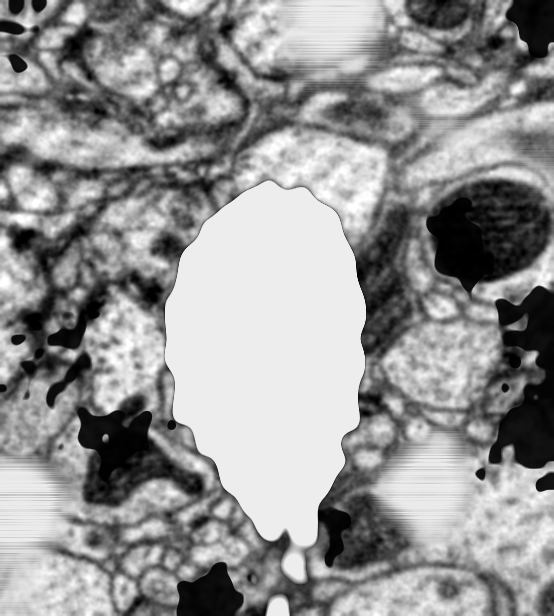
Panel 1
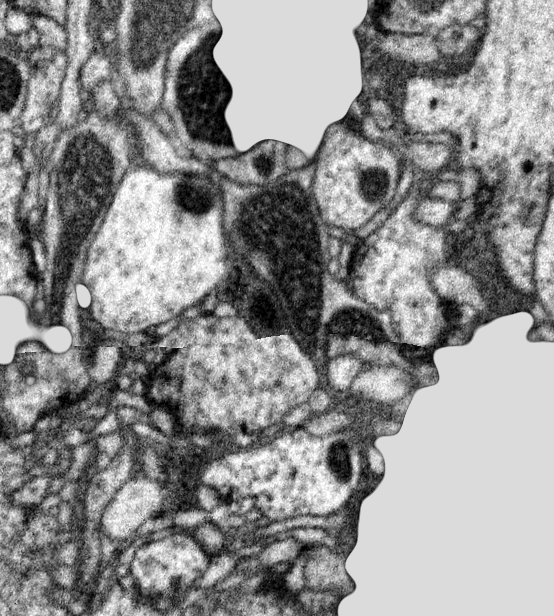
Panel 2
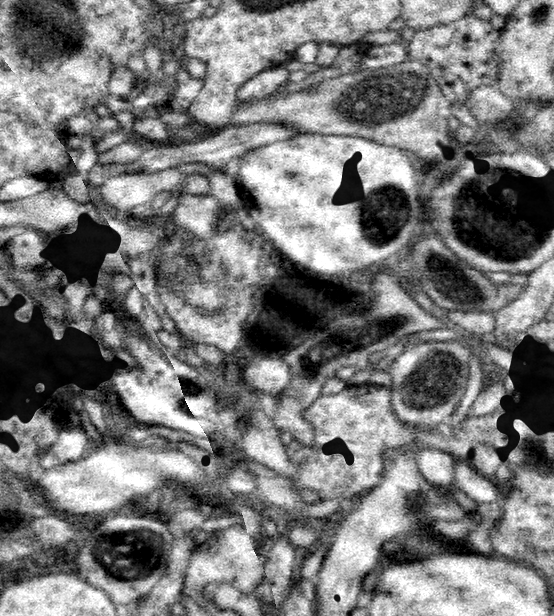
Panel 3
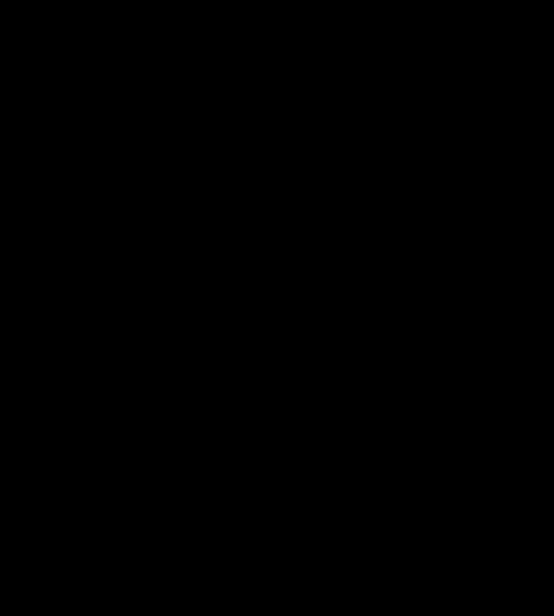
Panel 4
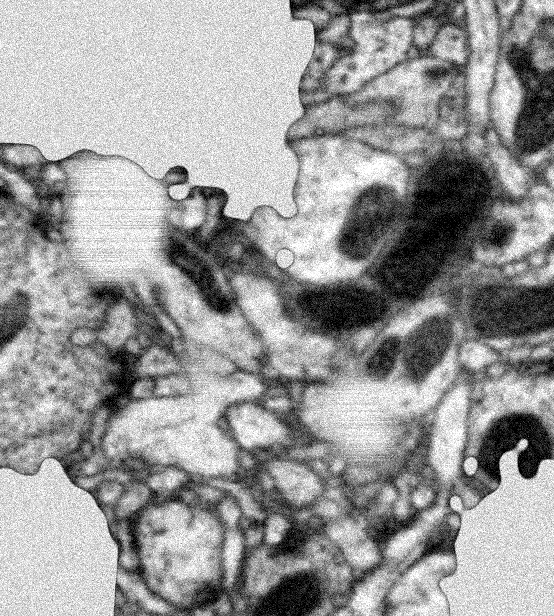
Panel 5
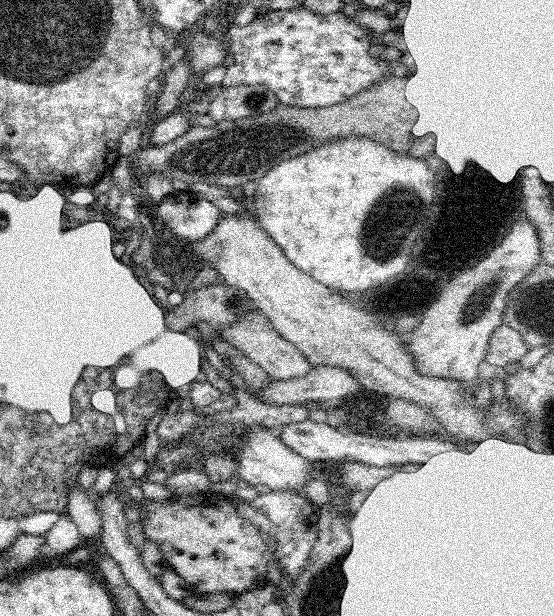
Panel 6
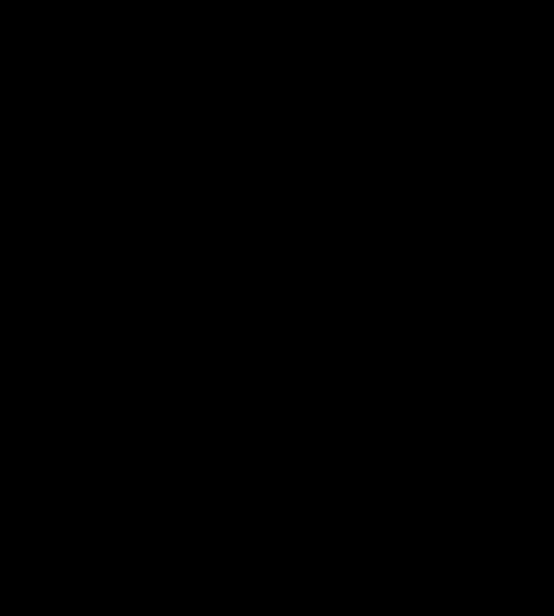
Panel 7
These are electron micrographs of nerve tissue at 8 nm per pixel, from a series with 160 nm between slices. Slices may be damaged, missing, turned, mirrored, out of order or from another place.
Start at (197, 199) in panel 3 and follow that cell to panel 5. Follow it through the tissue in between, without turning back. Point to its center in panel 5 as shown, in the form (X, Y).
(187, 210)

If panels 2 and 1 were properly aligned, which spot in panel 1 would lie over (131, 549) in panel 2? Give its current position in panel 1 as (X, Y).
(18, 219)

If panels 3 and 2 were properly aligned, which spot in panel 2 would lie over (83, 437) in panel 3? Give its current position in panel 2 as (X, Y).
(347, 544)

